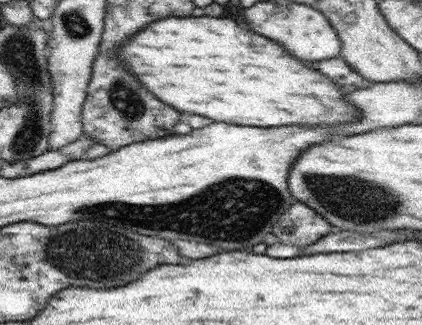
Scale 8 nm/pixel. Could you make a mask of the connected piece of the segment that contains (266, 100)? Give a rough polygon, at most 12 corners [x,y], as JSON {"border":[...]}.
{"border":[[232,18],[158,20],[122,60],[228,124],[340,126],[330,78]]}

